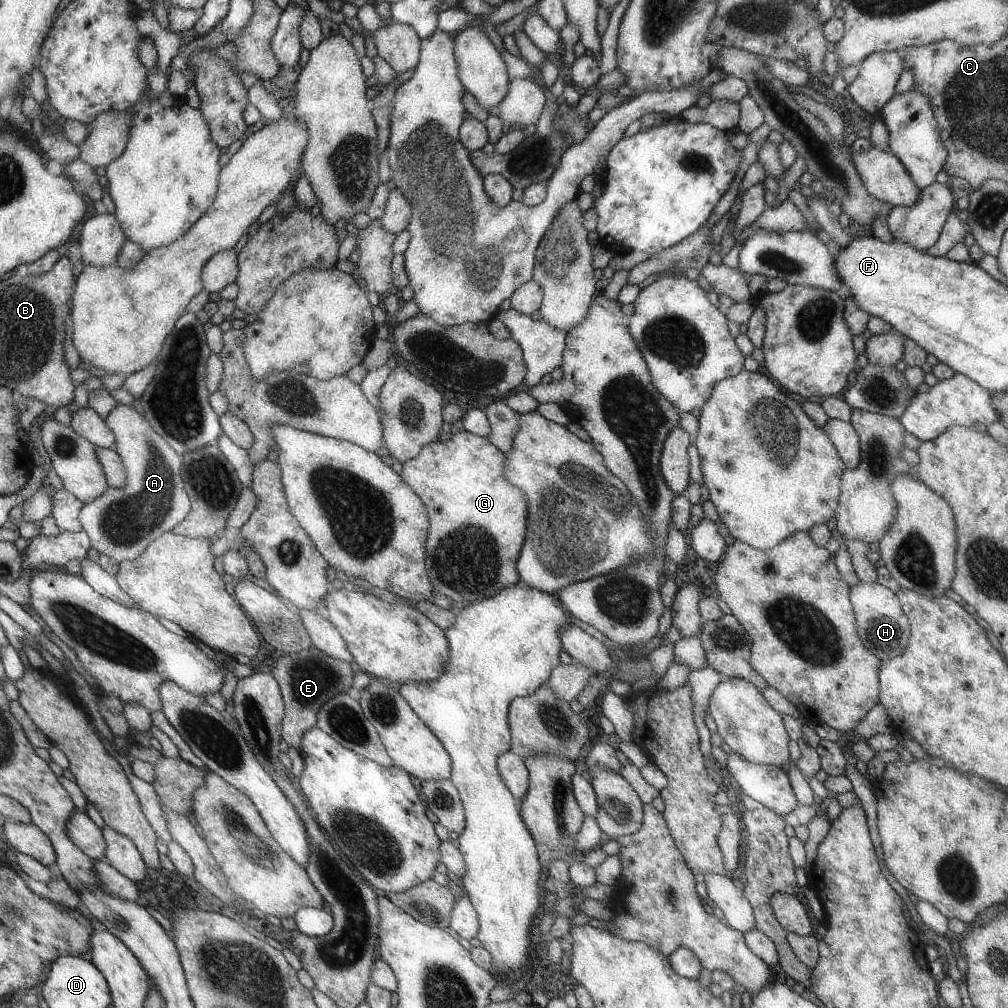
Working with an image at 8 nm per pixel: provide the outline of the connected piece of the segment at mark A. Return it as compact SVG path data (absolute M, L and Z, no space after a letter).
M117 406L106 419L109 428L116 433L117 444L115 450L120 454L127 470L127 486L115 488L109 486L105 494L87 503L80 513L84 531L89 534L92 547L108 561L116 563L141 560L149 546L159 539L159 536L175 529L192 512L192 498L183 484L181 470L183 470L183 455L179 454L167 442L167 438L157 433L144 415L129 406Z

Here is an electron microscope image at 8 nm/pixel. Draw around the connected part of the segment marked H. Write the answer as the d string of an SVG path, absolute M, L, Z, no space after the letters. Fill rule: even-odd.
M859 581L849 592L849 600L853 600L853 612L857 612L857 636L865 640L865 649L879 661L901 655L909 639L909 622L895 593L877 582Z

